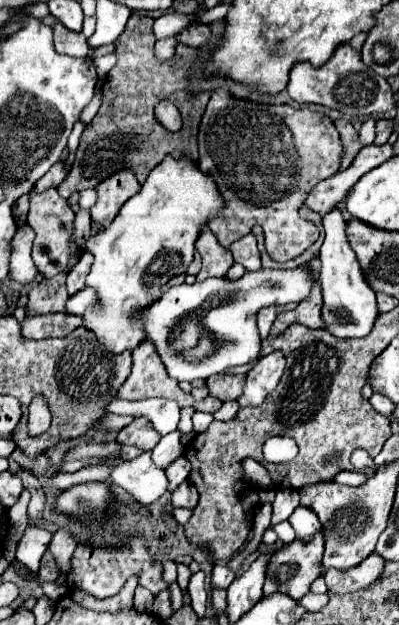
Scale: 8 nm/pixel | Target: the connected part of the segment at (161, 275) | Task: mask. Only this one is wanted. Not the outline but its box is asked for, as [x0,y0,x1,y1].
[82,155,224,355]

